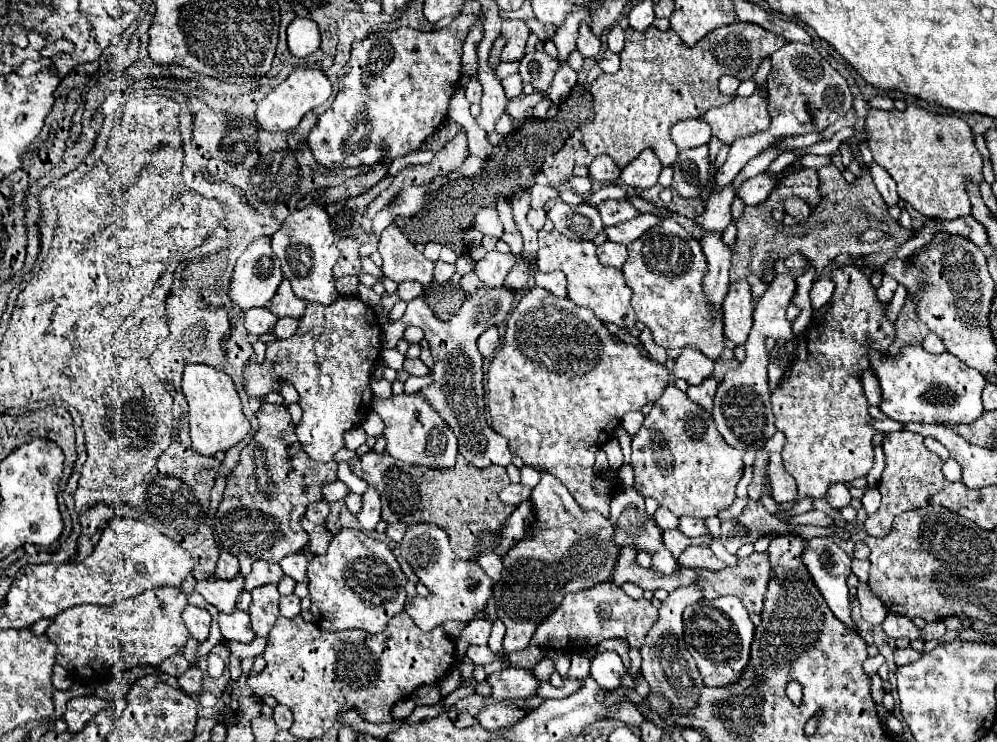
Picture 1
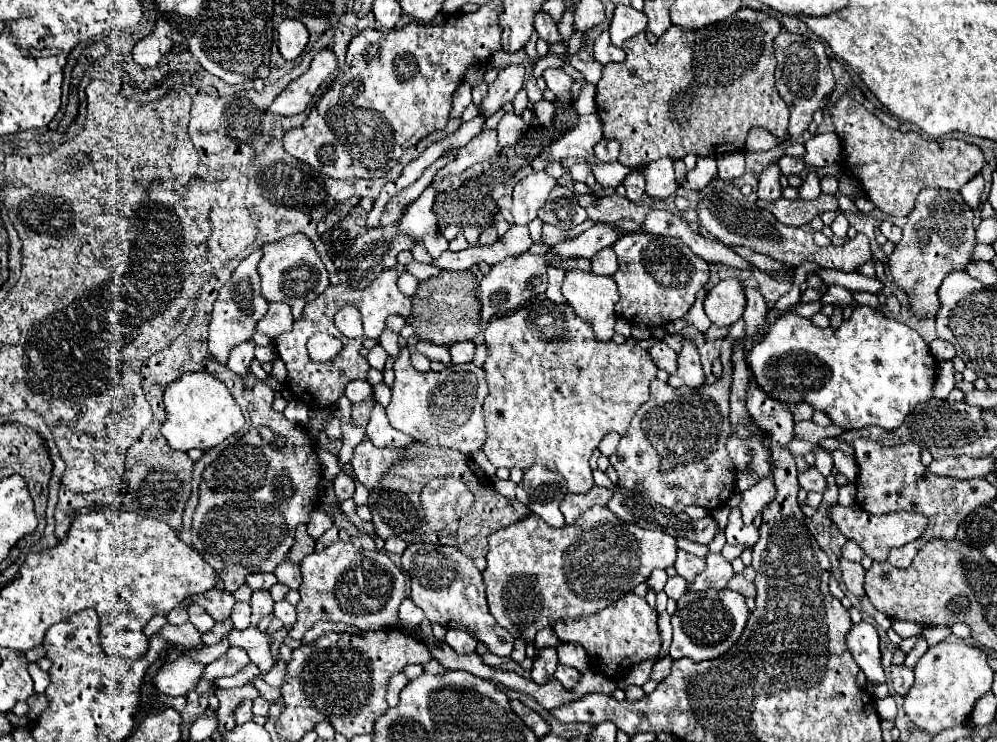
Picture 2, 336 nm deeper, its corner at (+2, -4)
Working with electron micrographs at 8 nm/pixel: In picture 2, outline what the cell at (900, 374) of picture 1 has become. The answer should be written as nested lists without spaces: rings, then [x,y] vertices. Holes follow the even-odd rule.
[[[857,307],[851,319],[843,321],[837,331],[831,327],[815,327],[809,319],[797,313],[787,313],[769,327],[767,335],[757,341],[749,353],[745,353],[745,361],[757,387],[765,389],[773,399],[809,403],[815,411],[827,413],[833,425],[847,431],[871,425],[887,431],[897,429],[919,403],[931,399],[935,381],[935,359],[919,333],[869,307]]]

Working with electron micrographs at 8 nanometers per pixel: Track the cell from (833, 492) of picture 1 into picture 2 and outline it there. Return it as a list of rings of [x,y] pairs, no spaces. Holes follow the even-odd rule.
[[[809,467],[807,471],[799,473],[797,479],[799,479],[799,485],[801,485],[805,491],[819,491],[819,493],[823,493],[825,487],[827,487],[825,477],[823,477],[815,467]]]

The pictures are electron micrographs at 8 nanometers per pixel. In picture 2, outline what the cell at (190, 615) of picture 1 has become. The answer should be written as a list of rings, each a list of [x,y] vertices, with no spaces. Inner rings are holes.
[[[191,605],[187,613],[189,613],[189,621],[199,629],[199,633],[207,633],[215,625],[213,617],[209,617],[209,613],[205,613],[205,609],[201,609],[199,605]]]

